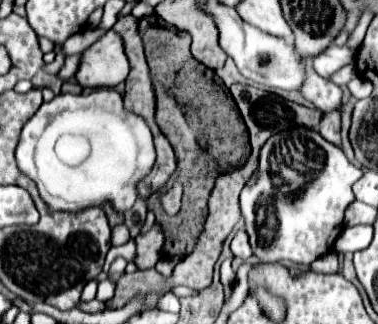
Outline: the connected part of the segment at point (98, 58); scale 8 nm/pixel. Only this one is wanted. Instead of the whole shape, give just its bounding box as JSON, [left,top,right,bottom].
[79,30,129,88]

